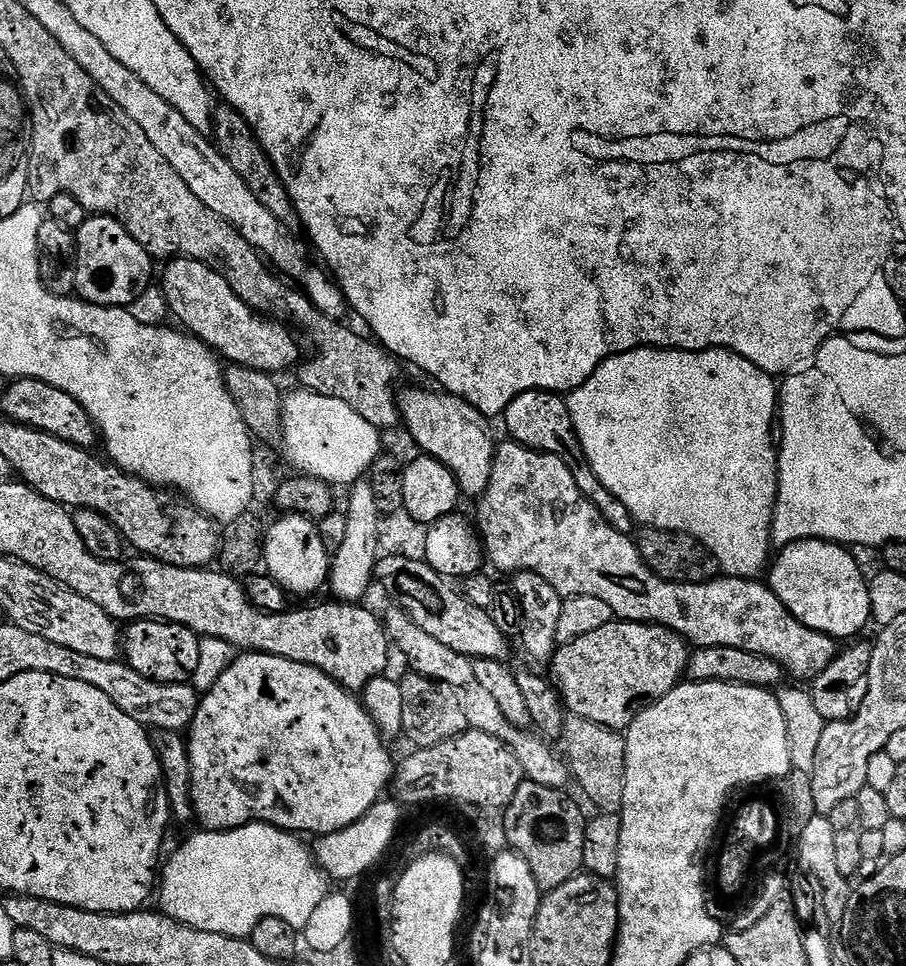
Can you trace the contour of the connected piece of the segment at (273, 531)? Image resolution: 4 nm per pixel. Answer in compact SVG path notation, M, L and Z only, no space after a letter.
M281 515L276 525L267 529L264 537L263 567L267 575L278 582L285 592L296 596L312 596L329 583L330 557L322 544L317 521L304 516Z

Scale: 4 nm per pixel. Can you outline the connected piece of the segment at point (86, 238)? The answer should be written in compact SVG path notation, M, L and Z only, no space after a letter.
M92 214L87 219L88 221L80 229L77 230L76 228L74 232L77 268L75 291L78 293L79 299L87 300L90 304L106 306L107 308L127 309L128 305L138 298L138 294L142 294L153 283L153 257L149 256L148 251L114 218Z

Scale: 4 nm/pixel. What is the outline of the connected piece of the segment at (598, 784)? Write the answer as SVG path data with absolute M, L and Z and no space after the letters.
M581 716L564 718L563 743L568 743L566 763L573 781L580 783L584 796L600 814L618 814L622 810L622 794L626 782L626 742L617 729L598 726Z

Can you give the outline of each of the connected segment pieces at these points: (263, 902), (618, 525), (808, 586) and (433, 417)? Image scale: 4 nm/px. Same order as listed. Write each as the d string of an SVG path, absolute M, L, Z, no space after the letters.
M247 824L229 832L200 830L169 860L167 857L158 884L159 907L171 920L223 936L251 937L258 922L266 918L282 918L282 922L290 922L292 928L303 930L314 910L330 893L330 880L320 869L309 845L307 848L300 840L303 839L299 835L285 832L273 824Z
M554 392L522 394L518 398L514 398L514 402L510 402L510 406L504 411L502 423L508 427L508 432L512 435L509 437L515 443L521 444L523 448L532 448L535 452L545 452L566 462L570 474L574 474L574 482L578 486L578 490L582 490L585 498L597 508L611 528L625 534L633 531L631 528L634 528L634 521L630 510L626 510L626 506L622 506L622 502L618 502L618 498L614 498L614 494L610 494L610 490L606 490L606 486L602 486L602 482L598 482L590 462L586 462L586 454L578 442L576 431L572 425L568 401L563 395Z
M799 540L779 549L778 555L771 561L766 583L780 599L782 606L786 606L786 610L790 610L794 618L798 618L798 622L802 622L810 630L831 636L837 642L851 641L859 637L856 635L872 620L869 577L864 576L859 562L851 554L853 555L845 545L835 544L829 540Z
M408 388L399 393L403 431L412 435L413 442L420 447L423 455L433 456L455 474L465 497L479 498L490 486L492 459L496 456L497 441L492 440L492 432L488 429L489 417L483 416L477 408L450 392L435 391Z

